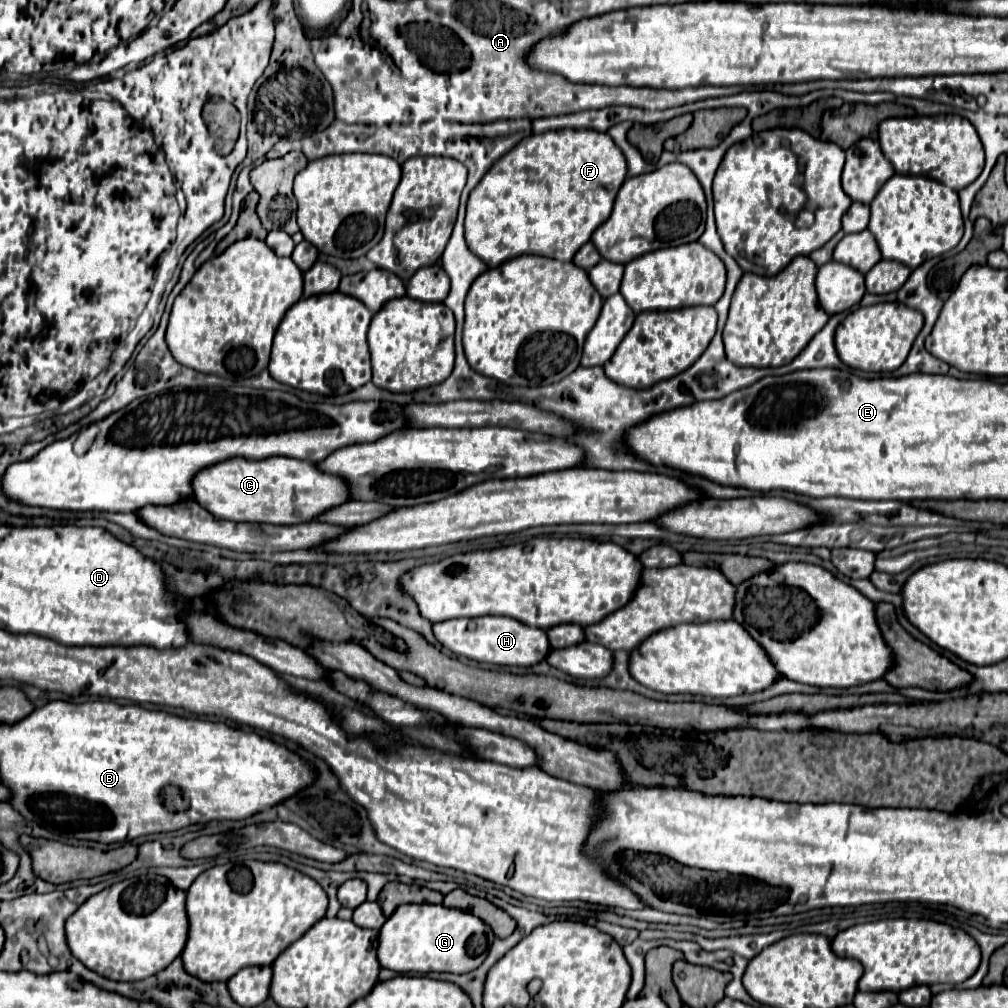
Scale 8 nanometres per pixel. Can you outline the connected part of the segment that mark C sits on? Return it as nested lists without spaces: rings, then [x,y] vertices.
[[[268,457],[262,461],[250,459],[228,459],[224,463],[212,465],[200,471],[194,477],[194,497],[196,501],[208,509],[214,517],[224,517],[228,521],[246,521],[246,523],[272,523],[272,525],[296,525],[308,523],[316,513],[324,513],[324,509],[332,509],[332,505],[342,505],[348,501],[348,485],[340,481],[340,477],[332,473],[324,473],[312,461],[286,459],[286,457]]]

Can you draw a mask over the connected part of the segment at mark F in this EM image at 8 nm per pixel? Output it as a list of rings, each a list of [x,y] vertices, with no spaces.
[[[558,129],[540,135],[532,133],[530,137],[524,137],[520,145],[500,157],[500,161],[496,161],[496,165],[488,169],[482,181],[472,189],[464,221],[468,247],[488,267],[498,267],[500,263],[524,253],[572,261],[574,253],[590,241],[590,235],[596,231],[596,227],[610,217],[614,197],[624,179],[626,159],[608,133],[586,129]]]

